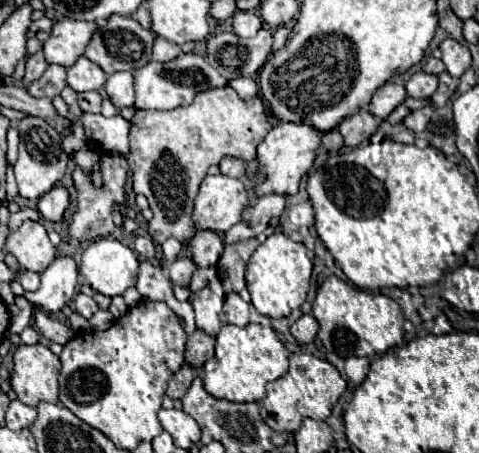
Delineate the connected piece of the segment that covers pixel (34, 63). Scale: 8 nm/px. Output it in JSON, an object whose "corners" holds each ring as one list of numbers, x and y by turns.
{"corners":[[37,51,35,55,31,55,27,59,27,69,25,69,25,75,23,75,23,87,29,87,37,77,41,77,41,73,47,69,47,61,43,57,43,51]]}

